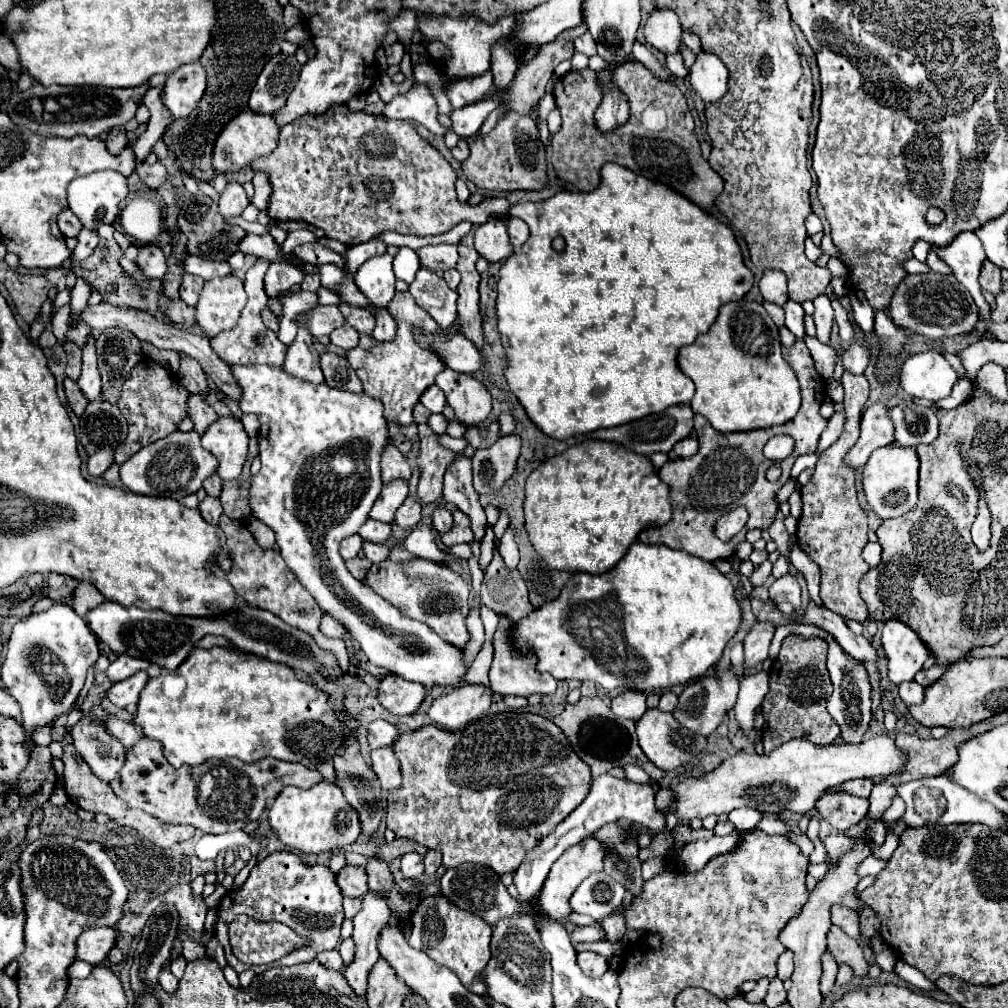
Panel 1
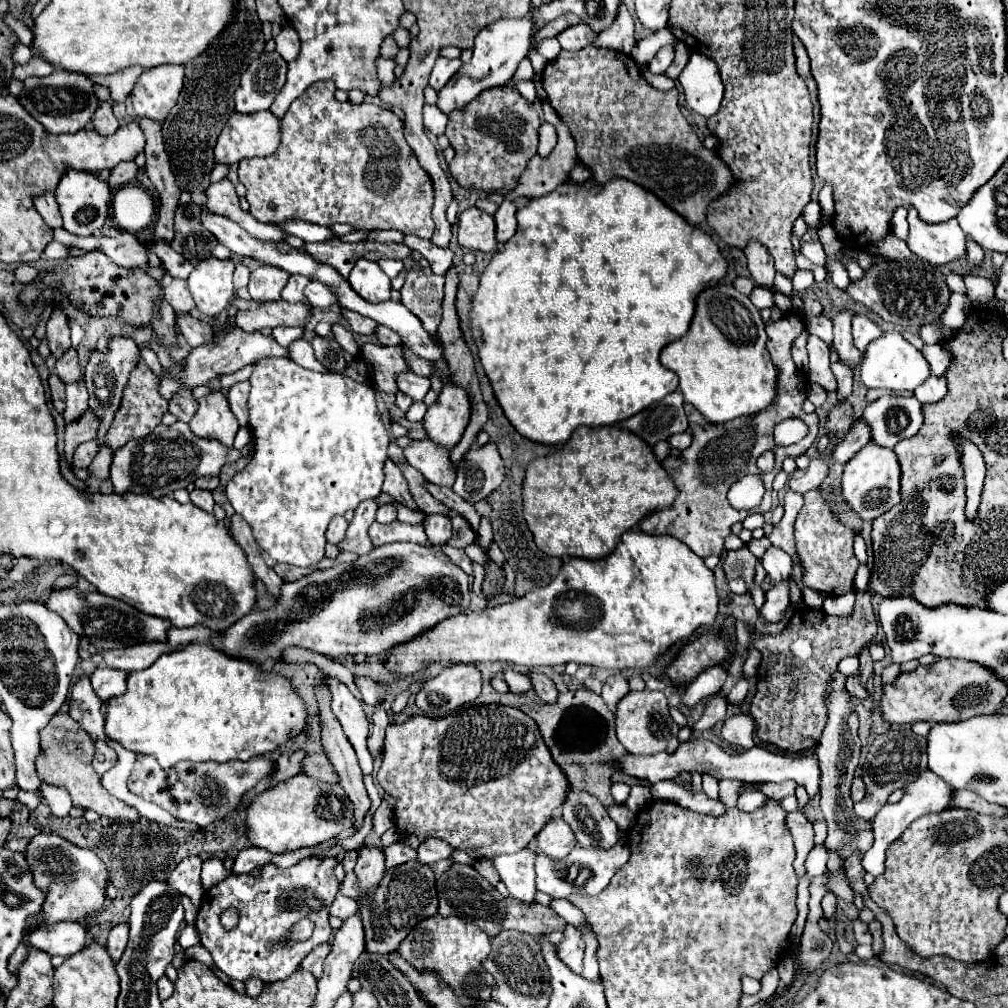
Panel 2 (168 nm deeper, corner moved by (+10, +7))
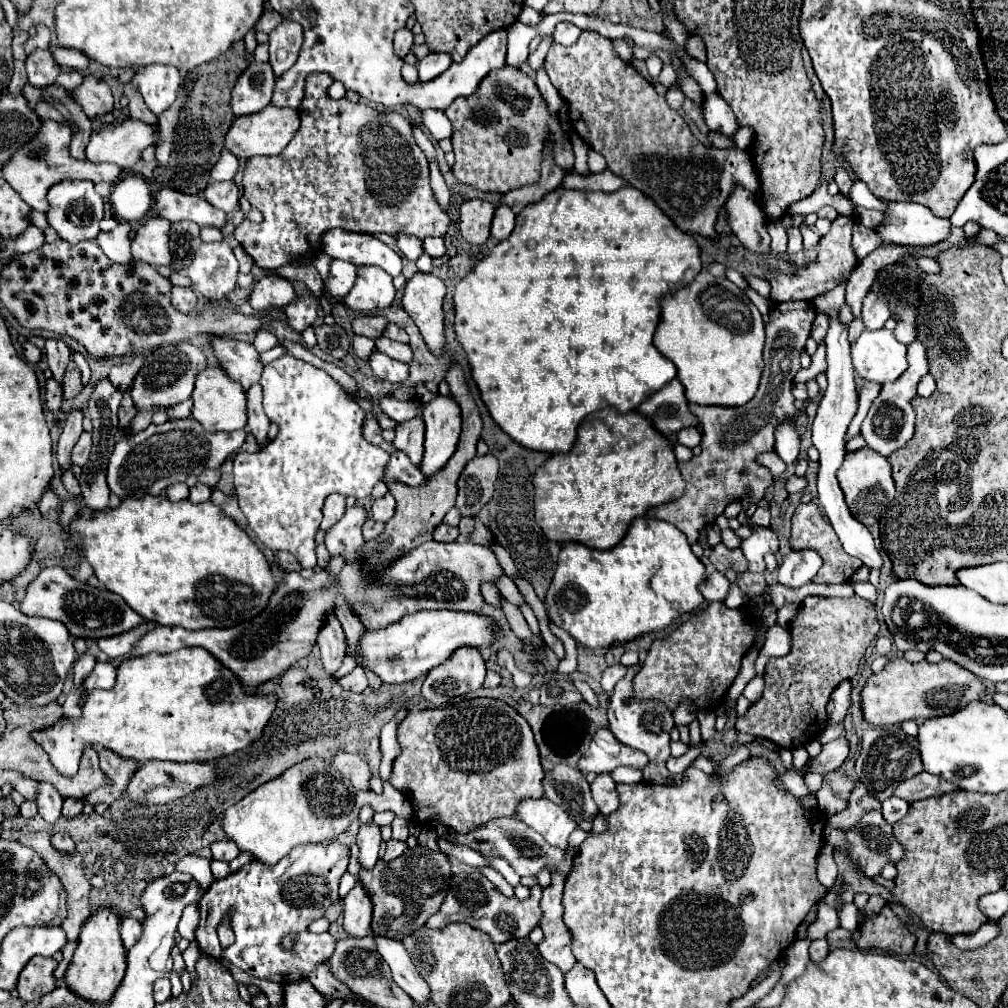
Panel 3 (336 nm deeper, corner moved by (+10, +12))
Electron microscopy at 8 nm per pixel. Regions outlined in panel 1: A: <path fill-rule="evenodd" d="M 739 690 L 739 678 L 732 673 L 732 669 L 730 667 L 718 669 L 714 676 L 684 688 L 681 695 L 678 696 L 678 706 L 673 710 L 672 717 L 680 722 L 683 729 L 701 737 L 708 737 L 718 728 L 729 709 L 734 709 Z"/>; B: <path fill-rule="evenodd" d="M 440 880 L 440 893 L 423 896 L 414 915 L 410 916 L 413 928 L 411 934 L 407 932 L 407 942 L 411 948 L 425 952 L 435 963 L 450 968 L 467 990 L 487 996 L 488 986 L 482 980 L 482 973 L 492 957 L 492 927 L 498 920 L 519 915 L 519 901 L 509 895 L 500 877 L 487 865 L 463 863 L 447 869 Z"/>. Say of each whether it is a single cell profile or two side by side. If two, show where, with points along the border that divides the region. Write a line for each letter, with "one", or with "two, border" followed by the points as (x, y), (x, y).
A: one
B: two, border (440, 893), (455, 906), (470, 911), (492, 926)

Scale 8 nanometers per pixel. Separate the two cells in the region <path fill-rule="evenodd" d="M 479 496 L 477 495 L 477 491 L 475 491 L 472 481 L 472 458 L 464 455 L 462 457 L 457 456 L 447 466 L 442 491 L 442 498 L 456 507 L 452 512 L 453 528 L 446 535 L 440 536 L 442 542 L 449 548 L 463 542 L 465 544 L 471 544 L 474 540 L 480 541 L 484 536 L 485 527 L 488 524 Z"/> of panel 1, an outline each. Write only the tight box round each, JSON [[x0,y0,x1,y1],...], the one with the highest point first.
[[442,456,488,541],[440,509,474,548]]

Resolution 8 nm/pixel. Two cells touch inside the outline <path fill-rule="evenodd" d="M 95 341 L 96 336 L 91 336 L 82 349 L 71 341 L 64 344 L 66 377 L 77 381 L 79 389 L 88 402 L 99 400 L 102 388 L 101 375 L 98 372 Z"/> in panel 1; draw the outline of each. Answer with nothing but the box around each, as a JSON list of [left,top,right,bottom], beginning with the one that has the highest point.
[[77,336,101,402],[64,341,82,381]]

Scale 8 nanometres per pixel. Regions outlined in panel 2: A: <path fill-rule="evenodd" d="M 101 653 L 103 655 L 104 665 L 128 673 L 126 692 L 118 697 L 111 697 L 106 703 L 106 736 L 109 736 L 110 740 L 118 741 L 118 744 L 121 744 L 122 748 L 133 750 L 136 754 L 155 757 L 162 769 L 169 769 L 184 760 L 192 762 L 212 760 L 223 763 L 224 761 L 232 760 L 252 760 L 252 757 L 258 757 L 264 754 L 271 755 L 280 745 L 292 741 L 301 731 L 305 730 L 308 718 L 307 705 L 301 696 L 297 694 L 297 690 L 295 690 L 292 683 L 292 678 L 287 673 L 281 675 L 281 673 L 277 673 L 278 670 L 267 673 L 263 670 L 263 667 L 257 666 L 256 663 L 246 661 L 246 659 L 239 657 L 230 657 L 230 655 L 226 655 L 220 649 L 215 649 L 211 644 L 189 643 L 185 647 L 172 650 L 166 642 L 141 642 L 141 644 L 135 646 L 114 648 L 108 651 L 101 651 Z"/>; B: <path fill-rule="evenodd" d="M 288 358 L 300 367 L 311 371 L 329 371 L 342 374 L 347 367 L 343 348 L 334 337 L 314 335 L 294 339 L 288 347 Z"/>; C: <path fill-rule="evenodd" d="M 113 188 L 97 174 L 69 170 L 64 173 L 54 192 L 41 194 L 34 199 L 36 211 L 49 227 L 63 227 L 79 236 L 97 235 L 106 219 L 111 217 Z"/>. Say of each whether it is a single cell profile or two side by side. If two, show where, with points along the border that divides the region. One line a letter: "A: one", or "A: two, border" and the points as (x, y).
A: two, border (171, 649), (161, 654), (146, 668), (131, 671), (128, 674)
B: two, border (310, 339), (310, 345), (315, 358), (325, 368)
C: two, border (54, 192), (58, 209), (62, 226)

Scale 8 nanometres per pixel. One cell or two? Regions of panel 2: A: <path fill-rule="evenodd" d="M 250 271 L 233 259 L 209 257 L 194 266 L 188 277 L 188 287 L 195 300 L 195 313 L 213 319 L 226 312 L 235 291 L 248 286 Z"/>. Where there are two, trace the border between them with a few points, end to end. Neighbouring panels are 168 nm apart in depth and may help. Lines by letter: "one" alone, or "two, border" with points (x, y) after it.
A: two, border (236, 263), (231, 277), (235, 290)

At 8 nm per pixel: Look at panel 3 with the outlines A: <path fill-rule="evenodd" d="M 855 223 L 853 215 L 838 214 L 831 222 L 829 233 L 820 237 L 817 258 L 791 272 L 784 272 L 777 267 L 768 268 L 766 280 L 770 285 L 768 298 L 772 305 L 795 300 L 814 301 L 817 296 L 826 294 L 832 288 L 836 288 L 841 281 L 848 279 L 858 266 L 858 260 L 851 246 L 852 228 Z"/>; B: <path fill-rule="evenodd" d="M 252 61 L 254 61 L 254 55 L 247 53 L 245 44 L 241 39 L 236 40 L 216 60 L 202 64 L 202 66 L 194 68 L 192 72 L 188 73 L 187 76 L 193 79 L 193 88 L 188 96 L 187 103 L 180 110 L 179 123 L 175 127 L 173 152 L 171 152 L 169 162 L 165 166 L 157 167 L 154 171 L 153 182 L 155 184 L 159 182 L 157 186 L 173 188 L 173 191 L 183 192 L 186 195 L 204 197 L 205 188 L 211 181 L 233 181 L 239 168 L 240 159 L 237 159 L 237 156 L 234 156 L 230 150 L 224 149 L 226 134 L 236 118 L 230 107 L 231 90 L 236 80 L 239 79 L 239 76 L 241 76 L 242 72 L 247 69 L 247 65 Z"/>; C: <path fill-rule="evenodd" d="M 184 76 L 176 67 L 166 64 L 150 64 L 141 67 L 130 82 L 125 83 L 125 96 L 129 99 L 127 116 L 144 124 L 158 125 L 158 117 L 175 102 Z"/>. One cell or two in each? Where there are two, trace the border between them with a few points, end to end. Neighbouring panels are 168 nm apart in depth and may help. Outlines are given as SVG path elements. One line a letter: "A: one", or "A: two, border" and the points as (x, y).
A: one
B: two, border (224, 149), (210, 170), (209, 178), (211, 180)
C: two, border (131, 81), (142, 96), (146, 107), (157, 117)

